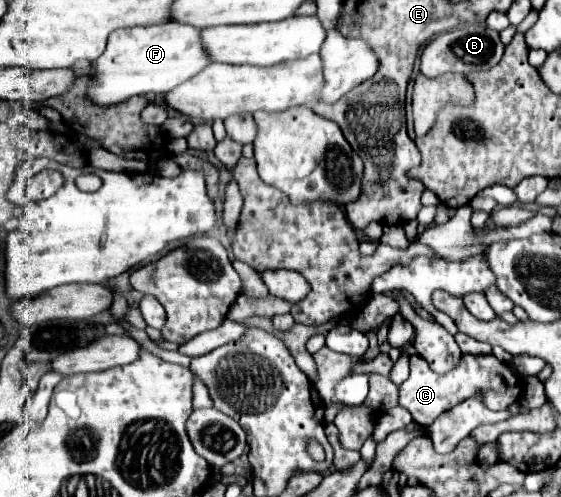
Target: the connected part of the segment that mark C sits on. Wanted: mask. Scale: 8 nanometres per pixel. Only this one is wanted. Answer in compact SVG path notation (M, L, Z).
M411 356L411 374L409 378L399 386L399 406L407 408L413 416L413 420L421 426L433 424L433 420L443 414L445 410L457 406L459 402L483 394L485 396L485 406L489 410L507 410L509 404L519 400L521 394L521 382L513 370L499 362L495 356L463 356L461 364L451 370L449 374L435 374L429 370L429 364L421 356Z

